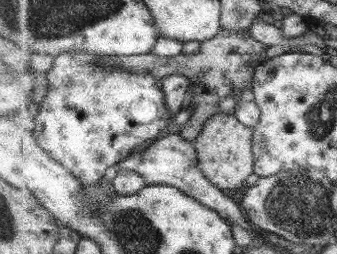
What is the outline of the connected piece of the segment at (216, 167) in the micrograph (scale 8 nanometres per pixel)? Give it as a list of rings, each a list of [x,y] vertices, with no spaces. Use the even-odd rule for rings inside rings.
[[[217,113],[204,125],[202,133],[195,139],[200,168],[205,176],[220,190],[242,189],[246,179],[255,173],[253,133],[255,128],[244,125],[235,114]]]

